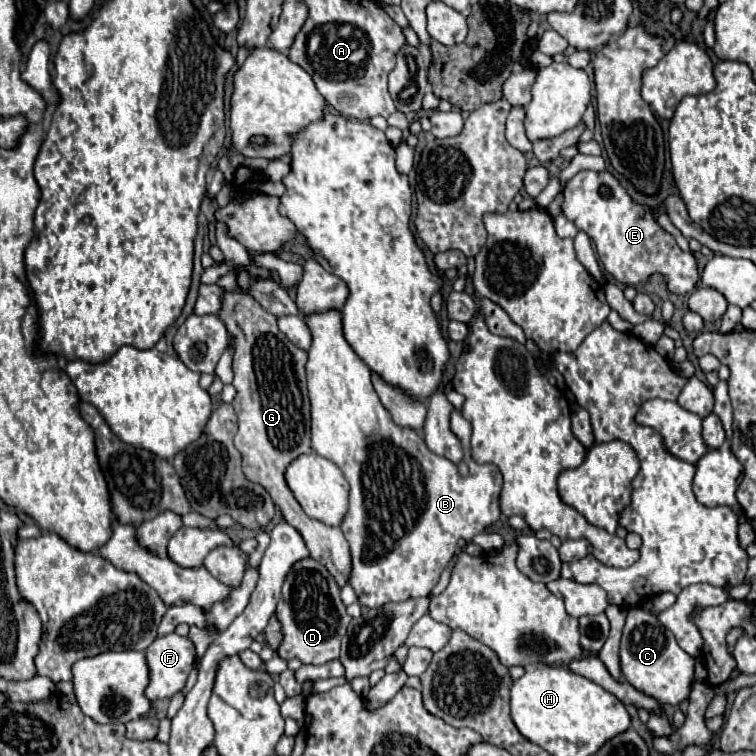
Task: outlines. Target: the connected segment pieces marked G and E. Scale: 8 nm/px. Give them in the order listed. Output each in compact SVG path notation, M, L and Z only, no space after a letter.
M223 292L221 310L217 314L229 332L229 342L235 342L233 386L237 396L233 400L235 414L239 418L239 434L235 436L235 448L243 456L245 476L261 484L273 498L275 506L283 512L283 518L295 526L303 536L313 560L321 562L339 586L345 586L351 572L349 544L343 532L335 526L327 526L309 518L293 492L285 484L283 472L301 454L311 452L309 440L309 394L307 394L307 352L299 350L277 326L277 318L263 310L249 294Z
M581 170L565 182L561 196L563 196L561 212L565 214L567 220L571 220L581 232L585 232L595 242L595 248L597 248L597 254L603 262L605 272L609 276L613 276L619 284L641 286L641 284L649 282L653 274L659 274L671 294L691 294L695 290L695 284L699 280L699 272L697 272L697 262L695 262L693 252L683 252L677 246L675 238L657 224L657 220L653 218L649 208L631 200L629 192L619 184L619 180L611 172L607 172L607 170L603 170L603 172Z

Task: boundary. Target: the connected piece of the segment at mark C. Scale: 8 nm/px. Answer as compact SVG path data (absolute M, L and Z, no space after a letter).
M643 608L629 610L619 656L623 678L637 690L643 690L643 694L651 694L651 698L655 698L657 702L679 706L687 700L687 694L691 694L695 660L679 648L675 636L651 612L645 612Z

